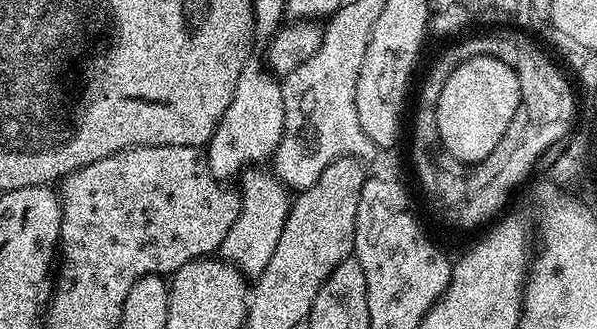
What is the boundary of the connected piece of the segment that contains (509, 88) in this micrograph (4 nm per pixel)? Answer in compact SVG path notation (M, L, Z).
M476 56L458 65L449 75L435 104L434 131L458 162L479 165L490 160L520 108L519 81L514 69L492 56Z

